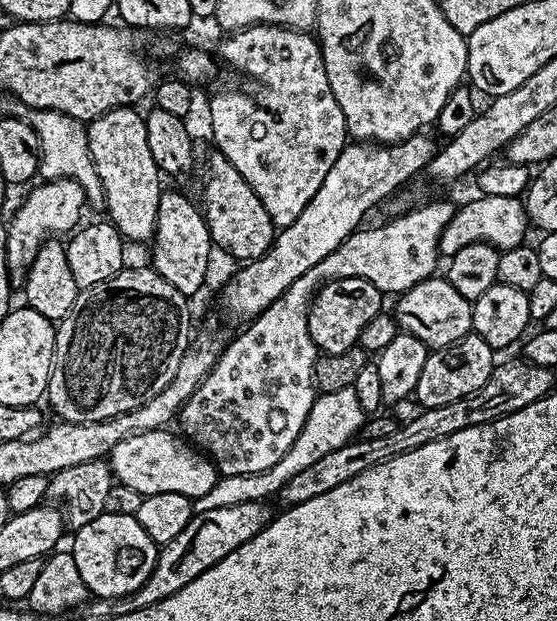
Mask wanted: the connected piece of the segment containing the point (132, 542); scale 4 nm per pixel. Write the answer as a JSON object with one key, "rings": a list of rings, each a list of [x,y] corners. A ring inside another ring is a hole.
{"rings":[[[102,514],[94,521],[89,521],[88,525],[84,525],[83,528],[75,530],[72,537],[74,537],[72,554],[76,561],[76,569],[80,569],[80,577],[84,577],[87,592],[99,599],[119,599],[128,593],[136,593],[140,589],[140,585],[144,585],[144,581],[148,581],[158,560],[159,544],[154,543],[152,537],[148,537],[148,533],[144,533],[144,529],[140,529],[137,518],[133,514]]]}

